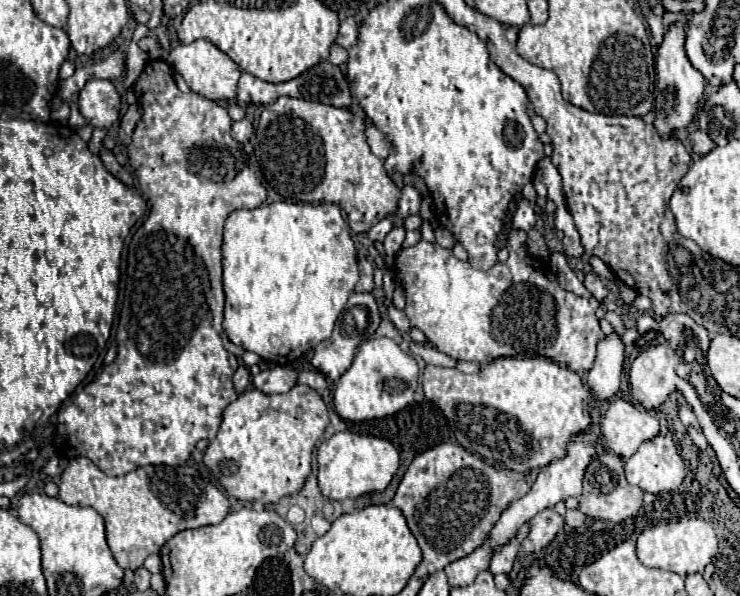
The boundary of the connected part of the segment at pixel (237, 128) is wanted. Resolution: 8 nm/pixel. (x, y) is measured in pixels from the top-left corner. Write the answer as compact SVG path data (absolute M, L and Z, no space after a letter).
M246 118L240 120L240 122L234 122L234 126L232 126L232 138L240 144L246 144L250 140L252 132L254 132L254 126Z

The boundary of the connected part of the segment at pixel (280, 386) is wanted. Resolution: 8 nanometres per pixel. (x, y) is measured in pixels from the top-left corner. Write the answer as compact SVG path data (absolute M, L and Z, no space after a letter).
M290 366L266 368L256 376L256 388L264 394L284 394L296 384L296 370Z

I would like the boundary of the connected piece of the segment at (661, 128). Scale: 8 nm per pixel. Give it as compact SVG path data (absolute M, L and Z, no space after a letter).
M680 22L670 26L670 32L664 34L664 42L658 48L656 54L656 102L654 102L654 128L662 138L672 136L676 130L686 128L698 110L698 104L704 96L704 86L706 80L702 78L702 74L698 74L698 70L694 70L694 66L690 66L690 60L686 58L684 52L684 34L686 34L686 26L682 26Z

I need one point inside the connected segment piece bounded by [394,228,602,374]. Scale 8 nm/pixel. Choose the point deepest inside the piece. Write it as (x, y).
(513, 309)

